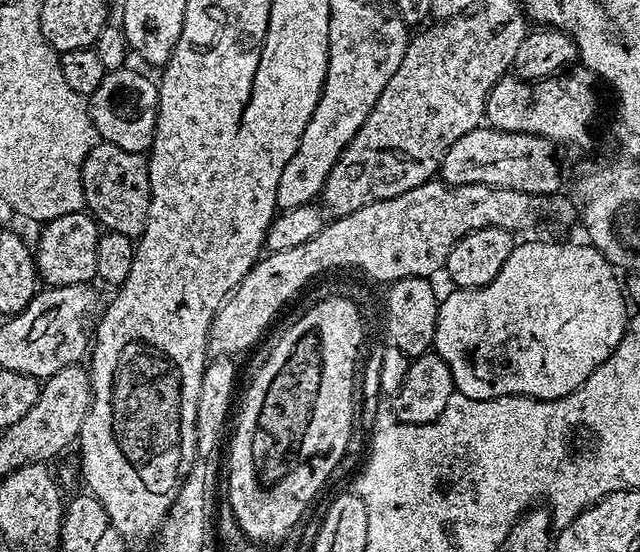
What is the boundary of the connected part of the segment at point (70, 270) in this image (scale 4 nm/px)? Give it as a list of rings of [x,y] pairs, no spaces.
[[[82,210],[46,221],[42,228],[34,251],[38,277],[48,287],[92,283],[97,277],[98,238],[101,235],[96,219]]]

